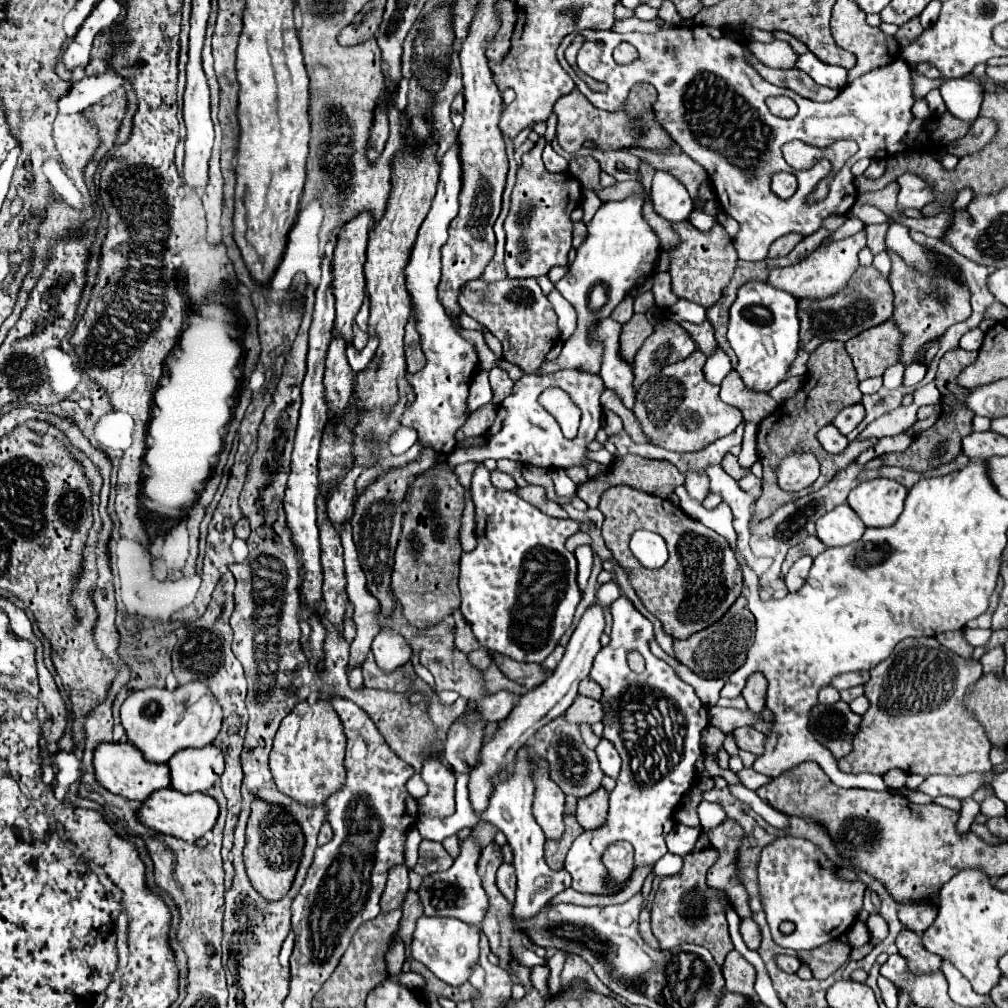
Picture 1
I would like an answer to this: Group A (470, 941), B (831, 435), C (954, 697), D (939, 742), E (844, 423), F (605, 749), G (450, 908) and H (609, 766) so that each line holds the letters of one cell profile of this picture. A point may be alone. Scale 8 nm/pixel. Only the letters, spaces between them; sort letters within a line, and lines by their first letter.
A
B
C D
E
F H
G

